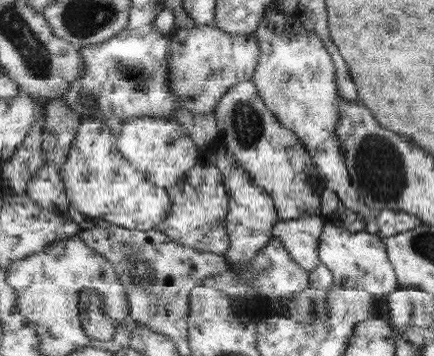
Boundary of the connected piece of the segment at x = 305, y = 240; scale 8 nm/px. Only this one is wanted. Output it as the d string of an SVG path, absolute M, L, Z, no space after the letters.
M320 213L293 220L280 218L278 225L274 226L273 237L284 244L294 262L310 272L321 264L319 248L327 222Z

